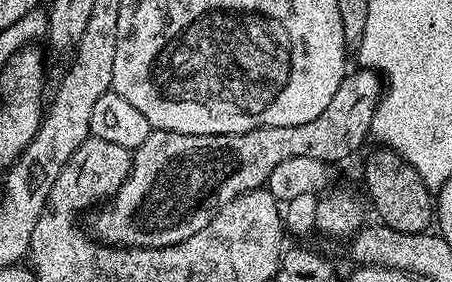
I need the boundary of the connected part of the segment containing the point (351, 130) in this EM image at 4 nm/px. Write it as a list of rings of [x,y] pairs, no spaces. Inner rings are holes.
[[[372,70],[356,71],[350,71],[346,75],[345,81],[339,86],[339,90],[335,90],[335,98],[331,98],[327,110],[323,110],[323,114],[319,114],[319,118],[311,118],[311,122],[303,122],[303,126],[263,126],[255,130],[236,132],[230,136],[192,136],[191,134],[179,134],[178,132],[150,131],[147,142],[143,142],[143,146],[139,146],[133,152],[133,165],[123,182],[123,186],[119,186],[119,190],[114,196],[109,197],[108,200],[88,213],[87,232],[89,236],[105,245],[117,245],[120,248],[167,247],[178,244],[187,238],[191,238],[191,234],[199,234],[199,230],[203,230],[203,226],[207,226],[207,222],[211,222],[211,218],[215,218],[215,214],[219,214],[219,210],[223,210],[223,206],[227,206],[227,202],[239,198],[239,194],[247,194],[256,188],[266,187],[269,183],[271,170],[275,170],[275,166],[279,166],[279,162],[287,162],[287,158],[319,158],[324,160],[326,164],[333,166],[336,165],[336,160],[345,160],[348,156],[355,155],[360,150],[365,136],[367,140],[370,135],[369,127],[373,121],[375,110],[381,101],[383,91],[383,80],[378,73]]]

